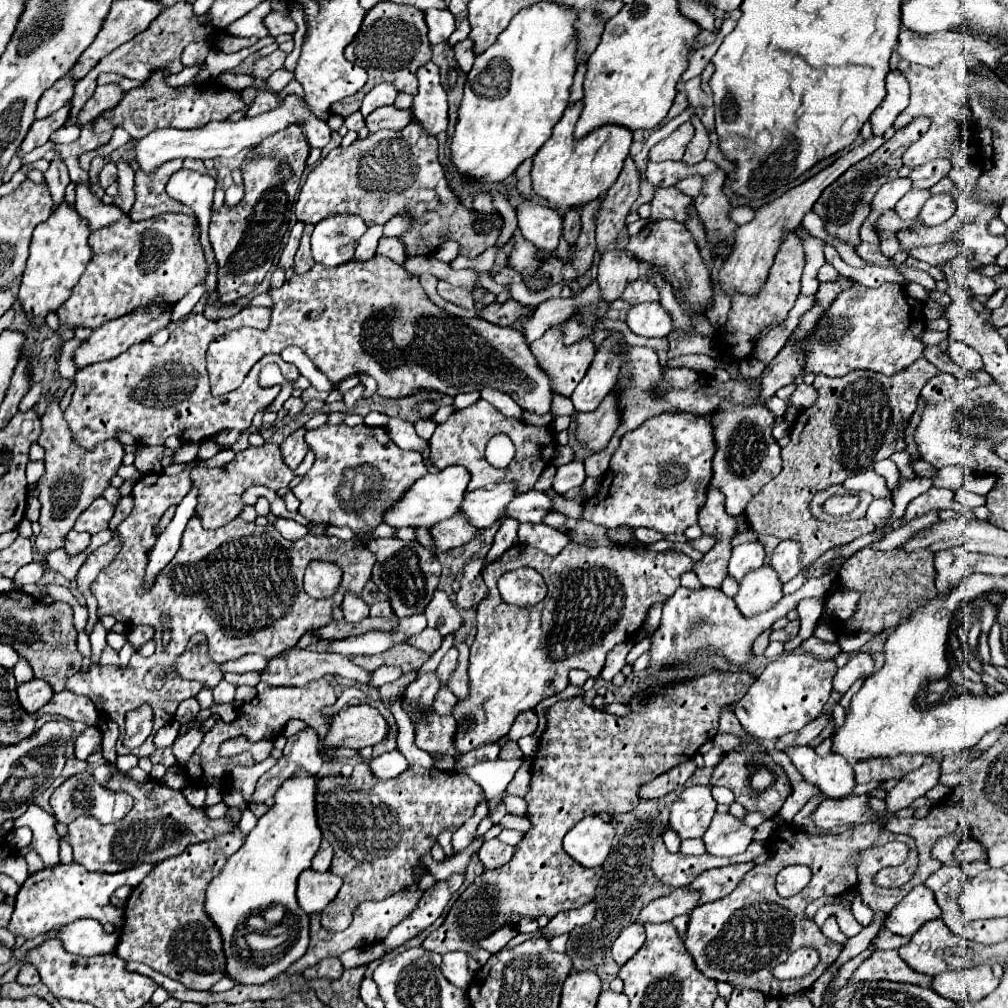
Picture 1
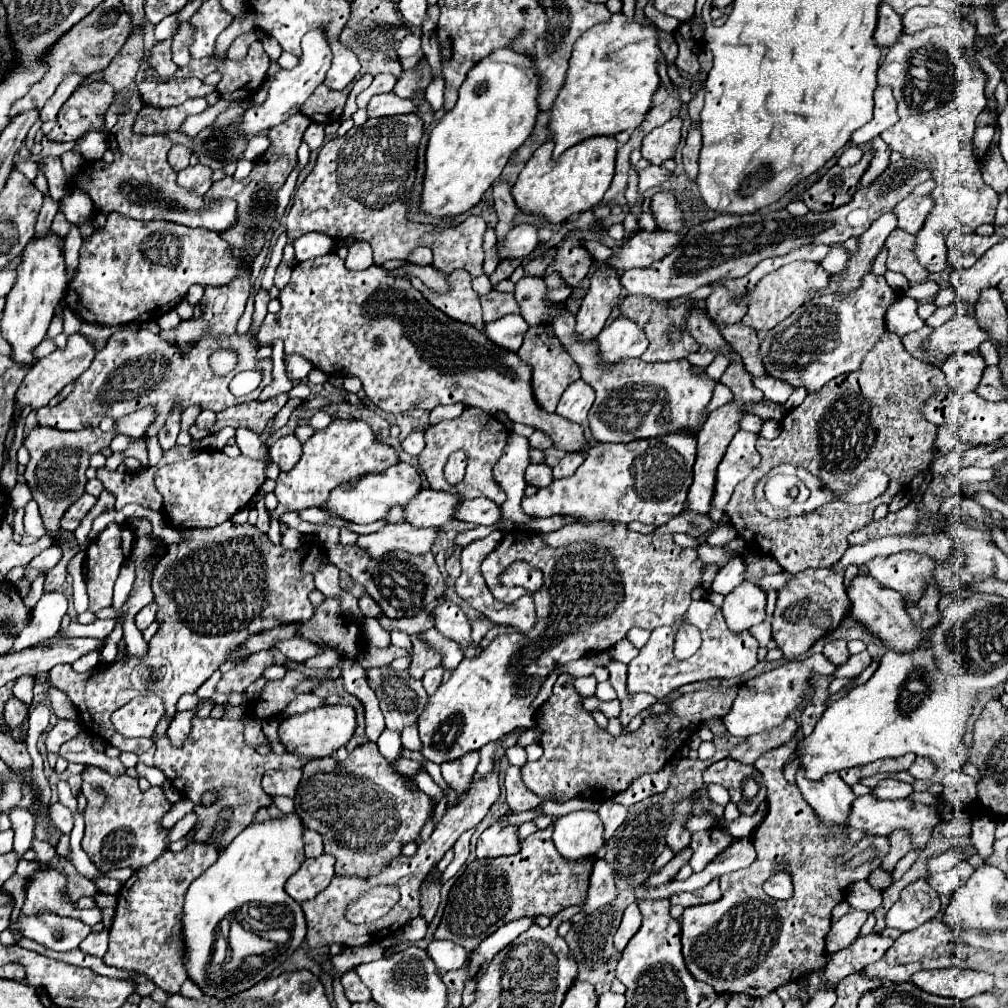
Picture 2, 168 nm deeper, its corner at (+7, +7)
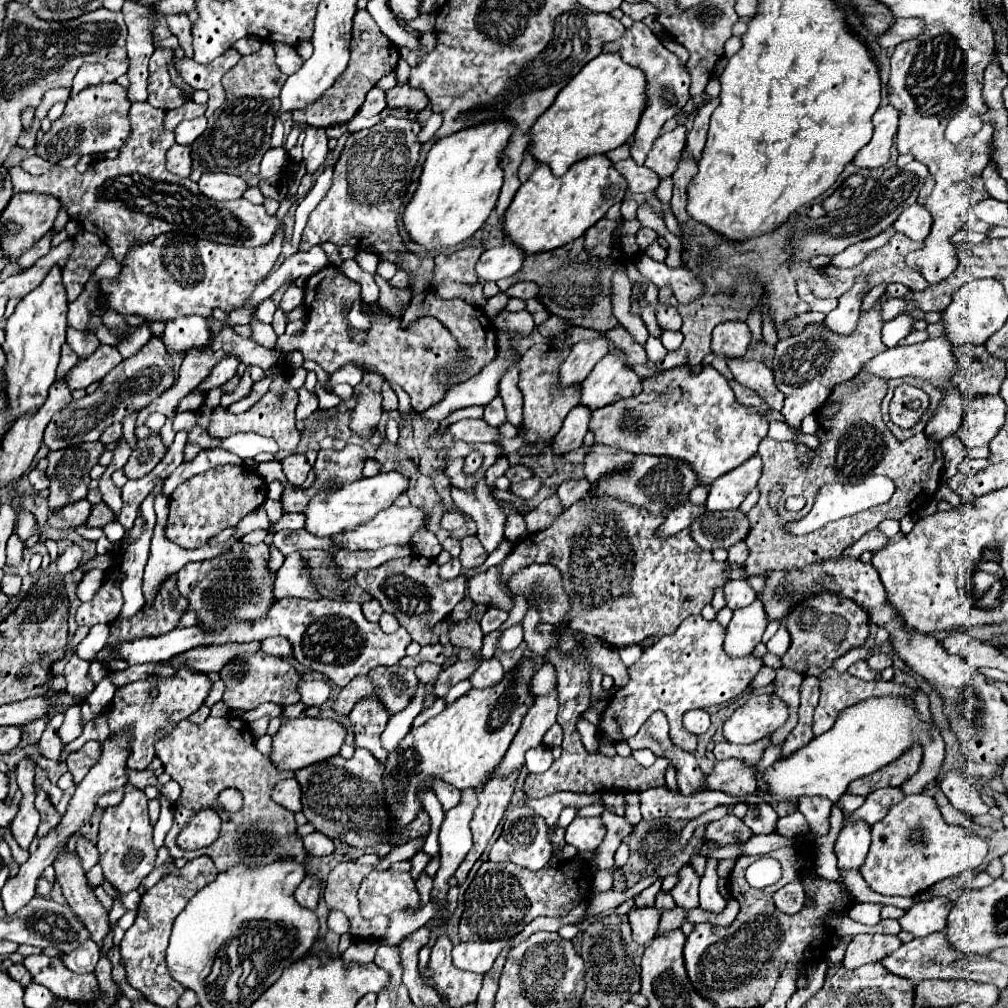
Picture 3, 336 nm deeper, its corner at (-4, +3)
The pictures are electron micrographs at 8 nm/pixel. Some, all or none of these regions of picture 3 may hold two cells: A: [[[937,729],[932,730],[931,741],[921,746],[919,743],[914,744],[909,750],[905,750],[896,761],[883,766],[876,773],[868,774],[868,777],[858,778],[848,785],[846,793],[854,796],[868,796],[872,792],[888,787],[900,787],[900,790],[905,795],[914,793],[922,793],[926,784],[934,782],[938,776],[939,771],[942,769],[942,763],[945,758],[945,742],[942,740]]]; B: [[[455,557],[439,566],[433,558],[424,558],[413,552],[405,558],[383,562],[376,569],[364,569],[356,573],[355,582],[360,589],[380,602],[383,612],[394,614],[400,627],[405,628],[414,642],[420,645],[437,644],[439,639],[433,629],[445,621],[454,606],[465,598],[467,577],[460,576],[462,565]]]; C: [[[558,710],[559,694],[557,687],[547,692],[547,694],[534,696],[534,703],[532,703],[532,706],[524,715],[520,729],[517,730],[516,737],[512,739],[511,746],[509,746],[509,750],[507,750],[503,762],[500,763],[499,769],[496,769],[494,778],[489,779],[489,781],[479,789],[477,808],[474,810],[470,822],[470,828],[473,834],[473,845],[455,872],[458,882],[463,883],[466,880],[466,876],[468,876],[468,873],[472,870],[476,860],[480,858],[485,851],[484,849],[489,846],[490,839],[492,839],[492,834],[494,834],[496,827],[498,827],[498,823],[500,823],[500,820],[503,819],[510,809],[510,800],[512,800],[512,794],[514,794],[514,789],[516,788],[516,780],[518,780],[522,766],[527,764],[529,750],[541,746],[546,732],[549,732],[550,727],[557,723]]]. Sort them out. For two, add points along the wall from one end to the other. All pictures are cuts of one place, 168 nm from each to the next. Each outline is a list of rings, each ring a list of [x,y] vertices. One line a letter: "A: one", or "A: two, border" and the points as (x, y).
A: two, border (922, 746), (920, 766), (898, 786)
B: two, border (439, 566), (437, 572), (441, 578), (451, 579), (459, 575)
C: two, border (521, 767), (517, 767), (509, 773), (494, 778)

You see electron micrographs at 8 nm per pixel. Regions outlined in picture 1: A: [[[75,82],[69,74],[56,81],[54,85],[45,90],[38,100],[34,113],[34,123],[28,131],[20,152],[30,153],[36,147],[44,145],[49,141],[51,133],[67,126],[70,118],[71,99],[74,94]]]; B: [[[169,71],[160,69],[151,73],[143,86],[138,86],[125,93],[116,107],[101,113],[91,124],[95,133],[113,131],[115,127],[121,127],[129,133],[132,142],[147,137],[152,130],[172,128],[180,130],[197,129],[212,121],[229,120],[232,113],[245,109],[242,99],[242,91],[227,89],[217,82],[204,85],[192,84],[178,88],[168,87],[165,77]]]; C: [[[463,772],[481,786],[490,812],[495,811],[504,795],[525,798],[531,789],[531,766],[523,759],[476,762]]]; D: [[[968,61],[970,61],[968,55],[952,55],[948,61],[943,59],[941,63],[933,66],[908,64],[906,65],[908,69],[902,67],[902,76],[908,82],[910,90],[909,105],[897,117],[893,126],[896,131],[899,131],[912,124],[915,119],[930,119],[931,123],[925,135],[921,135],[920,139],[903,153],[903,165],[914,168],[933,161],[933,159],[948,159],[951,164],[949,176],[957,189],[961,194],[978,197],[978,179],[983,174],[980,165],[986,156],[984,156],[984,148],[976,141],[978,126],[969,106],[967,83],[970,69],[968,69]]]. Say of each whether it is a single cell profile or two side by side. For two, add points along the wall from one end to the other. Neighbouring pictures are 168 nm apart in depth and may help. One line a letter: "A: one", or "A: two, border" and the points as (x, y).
A: two, border (70, 102), (44, 118), (35, 120)
B: one
C: two, border (525, 764), (513, 774), (505, 790), (506, 793)
D: one

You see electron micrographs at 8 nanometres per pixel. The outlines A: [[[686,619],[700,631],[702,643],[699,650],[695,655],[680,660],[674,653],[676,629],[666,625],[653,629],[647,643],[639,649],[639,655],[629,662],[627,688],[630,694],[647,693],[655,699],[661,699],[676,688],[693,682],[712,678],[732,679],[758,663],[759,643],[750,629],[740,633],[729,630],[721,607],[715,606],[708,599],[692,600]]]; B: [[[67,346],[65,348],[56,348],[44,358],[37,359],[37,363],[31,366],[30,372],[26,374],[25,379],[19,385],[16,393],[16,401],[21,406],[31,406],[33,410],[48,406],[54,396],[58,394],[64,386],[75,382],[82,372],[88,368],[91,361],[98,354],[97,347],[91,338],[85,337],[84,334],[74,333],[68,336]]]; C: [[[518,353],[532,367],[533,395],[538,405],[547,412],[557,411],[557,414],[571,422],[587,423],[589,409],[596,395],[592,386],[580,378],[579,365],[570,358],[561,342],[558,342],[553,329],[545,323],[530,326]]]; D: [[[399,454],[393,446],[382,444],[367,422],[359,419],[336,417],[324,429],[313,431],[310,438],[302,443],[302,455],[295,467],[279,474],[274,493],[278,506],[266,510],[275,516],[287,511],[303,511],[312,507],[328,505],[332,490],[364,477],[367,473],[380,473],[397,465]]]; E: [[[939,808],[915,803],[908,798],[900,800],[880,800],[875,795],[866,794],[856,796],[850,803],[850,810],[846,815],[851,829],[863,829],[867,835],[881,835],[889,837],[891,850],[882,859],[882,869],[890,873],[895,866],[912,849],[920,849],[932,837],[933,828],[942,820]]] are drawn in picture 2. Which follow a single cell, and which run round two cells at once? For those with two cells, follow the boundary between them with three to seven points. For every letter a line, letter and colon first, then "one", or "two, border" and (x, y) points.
A: one
B: one
C: two, border (579, 378), (575, 379), (562, 392), (557, 402), (556, 410)
D: one
E: two, border (888, 836), (895, 828), (904, 828), (910, 834), (914, 848)

